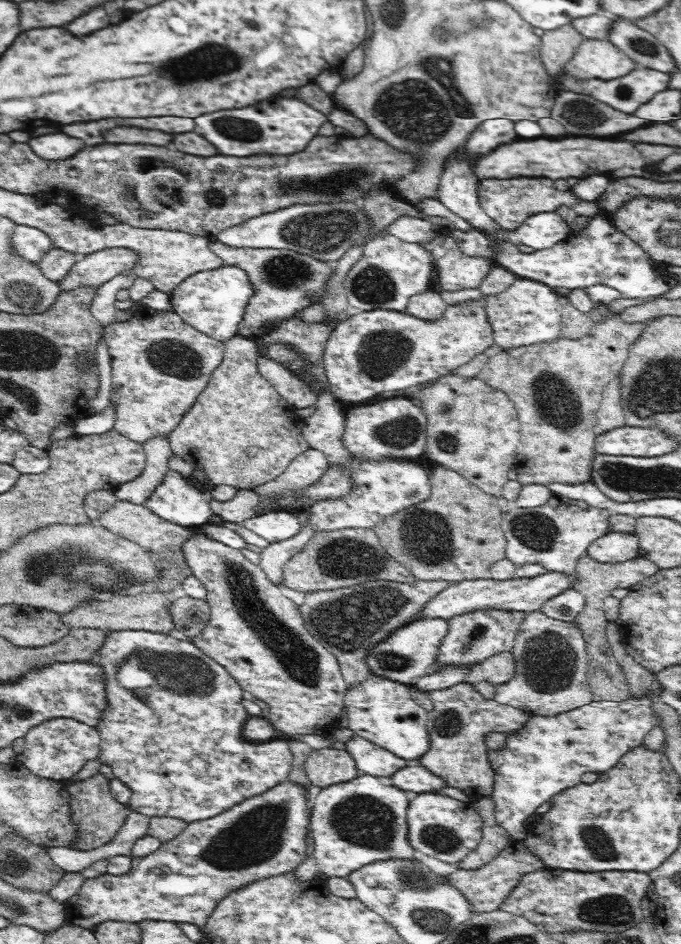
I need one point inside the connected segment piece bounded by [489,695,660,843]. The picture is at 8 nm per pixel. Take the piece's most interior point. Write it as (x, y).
(549, 755)

